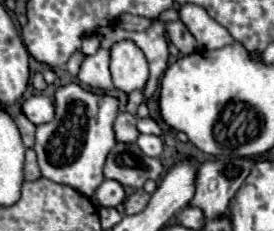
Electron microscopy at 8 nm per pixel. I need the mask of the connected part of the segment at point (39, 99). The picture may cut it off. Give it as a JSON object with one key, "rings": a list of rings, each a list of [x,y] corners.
{"rings":[[[34,94],[30,96],[24,104],[22,104],[22,112],[36,124],[46,124],[52,120],[54,112],[56,112],[56,106],[52,104],[52,96],[46,96],[46,94]]]}

